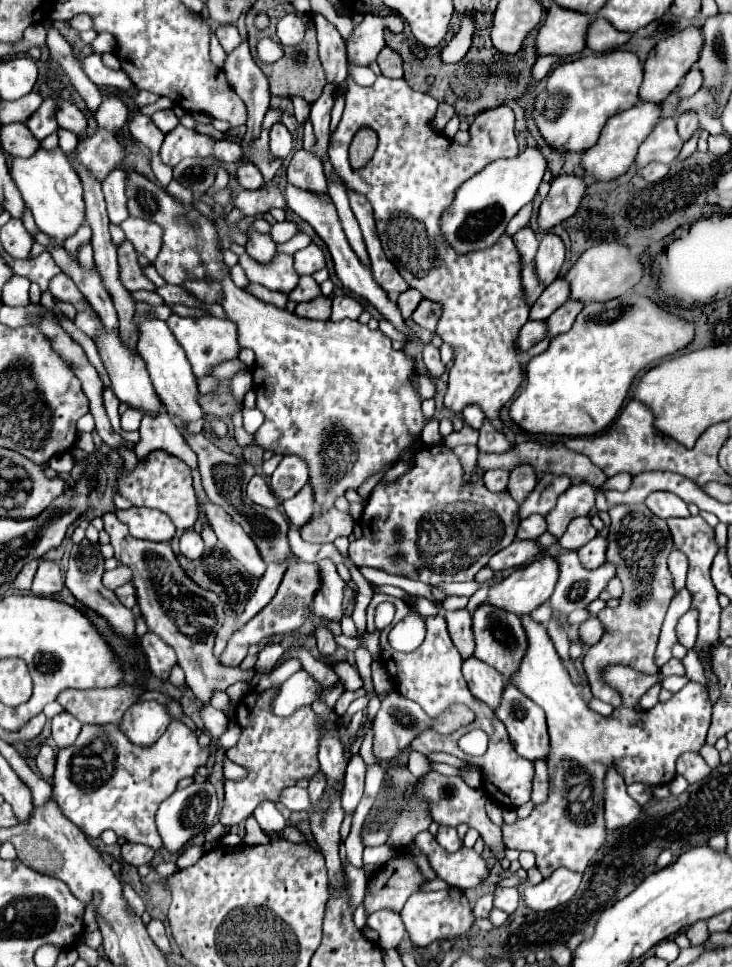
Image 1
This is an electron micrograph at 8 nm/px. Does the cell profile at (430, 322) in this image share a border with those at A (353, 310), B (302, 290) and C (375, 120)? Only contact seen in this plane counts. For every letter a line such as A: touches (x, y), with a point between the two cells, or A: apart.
A: apart
B: apart
C: touches (440, 307)

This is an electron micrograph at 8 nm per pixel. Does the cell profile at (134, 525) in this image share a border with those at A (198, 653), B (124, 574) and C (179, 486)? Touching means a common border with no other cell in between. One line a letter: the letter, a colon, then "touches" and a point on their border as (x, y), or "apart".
A: touches (134, 536)
B: apart
C: touches (159, 510)

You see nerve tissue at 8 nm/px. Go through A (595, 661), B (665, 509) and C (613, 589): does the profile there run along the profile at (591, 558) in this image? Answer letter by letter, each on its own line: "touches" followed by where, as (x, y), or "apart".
A: touches (606, 547)
B: apart
C: apart

